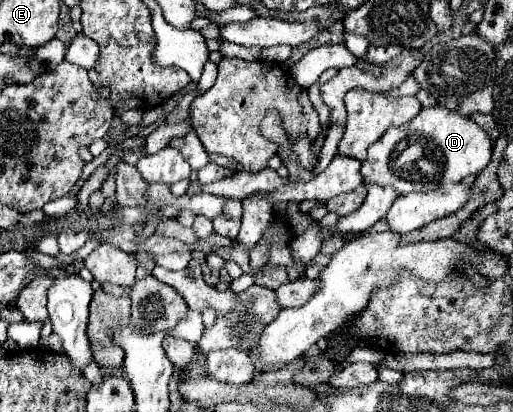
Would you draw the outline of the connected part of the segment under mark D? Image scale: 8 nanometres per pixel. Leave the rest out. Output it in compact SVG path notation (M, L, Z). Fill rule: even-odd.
M432 106L422 108L422 112L412 122L388 128L384 136L370 146L366 160L362 160L360 174L364 182L392 186L398 194L426 192L440 188L446 182L460 182L470 174L480 174L488 166L490 156L492 140L476 122L442 106ZM404 138L408 142L408 148L396 156L394 152L398 148L398 142Z

